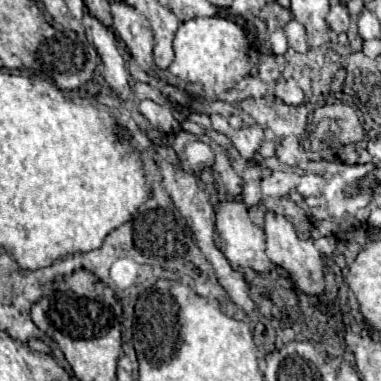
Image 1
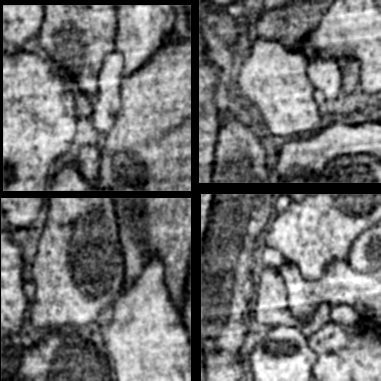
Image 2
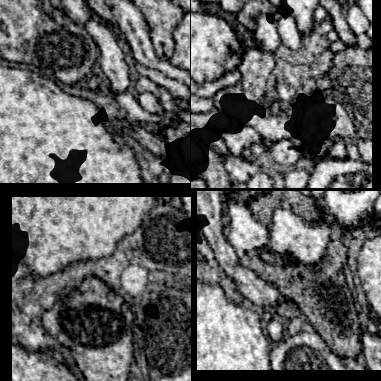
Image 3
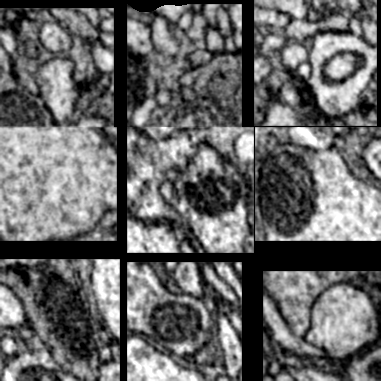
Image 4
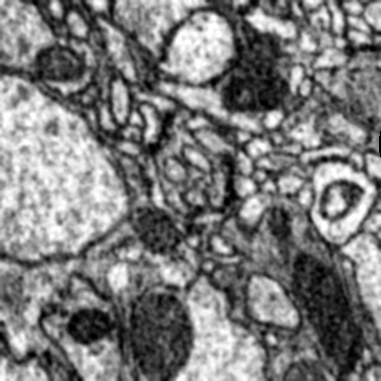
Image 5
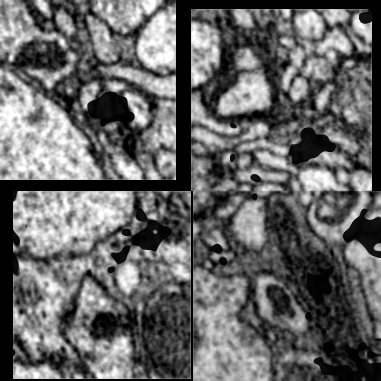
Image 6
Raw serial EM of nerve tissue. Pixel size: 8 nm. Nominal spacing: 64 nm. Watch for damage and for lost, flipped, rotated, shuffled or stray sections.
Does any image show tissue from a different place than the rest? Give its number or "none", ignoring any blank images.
2

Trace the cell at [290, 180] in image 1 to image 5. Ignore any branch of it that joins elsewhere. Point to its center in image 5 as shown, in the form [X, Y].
[249, 216]

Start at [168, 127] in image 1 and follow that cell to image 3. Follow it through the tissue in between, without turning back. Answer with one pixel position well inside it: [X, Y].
[150, 103]

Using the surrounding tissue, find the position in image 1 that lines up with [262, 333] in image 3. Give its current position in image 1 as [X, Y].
[256, 344]

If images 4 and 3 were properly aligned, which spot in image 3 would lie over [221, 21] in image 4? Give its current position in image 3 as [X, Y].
[350, 14]

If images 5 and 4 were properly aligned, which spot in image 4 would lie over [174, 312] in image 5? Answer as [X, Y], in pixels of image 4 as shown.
[301, 172]

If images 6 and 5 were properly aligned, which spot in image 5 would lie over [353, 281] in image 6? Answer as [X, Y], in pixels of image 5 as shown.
[351, 281]

